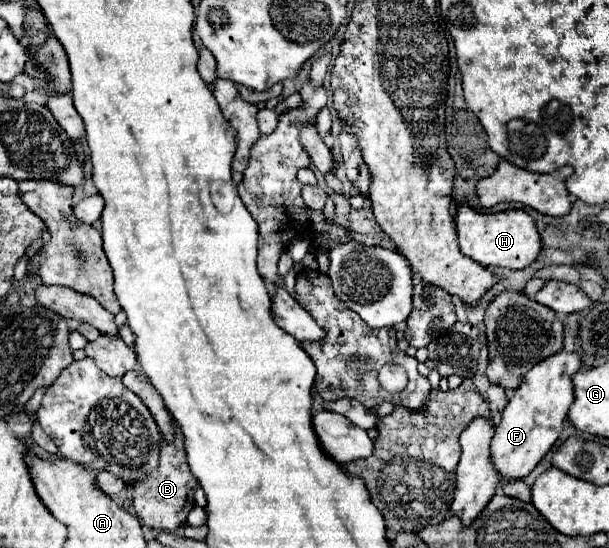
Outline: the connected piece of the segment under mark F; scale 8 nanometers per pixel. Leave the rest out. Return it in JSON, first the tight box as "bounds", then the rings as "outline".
{"bounds":[491,352,581,480],"outline":[[[559,352],[549,356],[547,360],[535,364],[523,378],[521,386],[515,390],[515,396],[509,400],[501,414],[501,422],[495,426],[495,436],[491,440],[491,462],[495,466],[495,472],[499,474],[501,480],[523,480],[529,476],[529,472],[539,464],[539,460],[551,450],[551,446],[557,442],[569,406],[573,404],[573,382],[571,376],[573,372],[581,370],[581,356],[577,352]]]}

